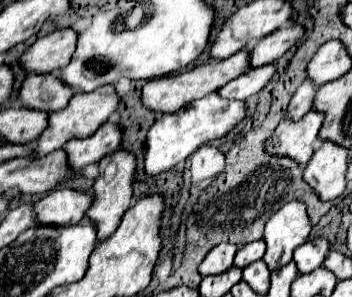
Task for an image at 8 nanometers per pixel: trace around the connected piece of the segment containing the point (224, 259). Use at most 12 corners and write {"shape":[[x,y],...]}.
{"shape":[[216,245],[200,263],[200,273],[218,275],[232,267],[238,247]]}

